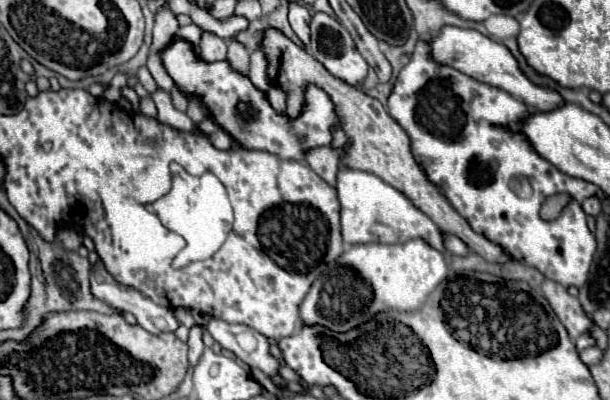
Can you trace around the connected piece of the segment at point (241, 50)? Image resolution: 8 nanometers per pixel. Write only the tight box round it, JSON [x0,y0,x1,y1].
[227,41,249,75]

